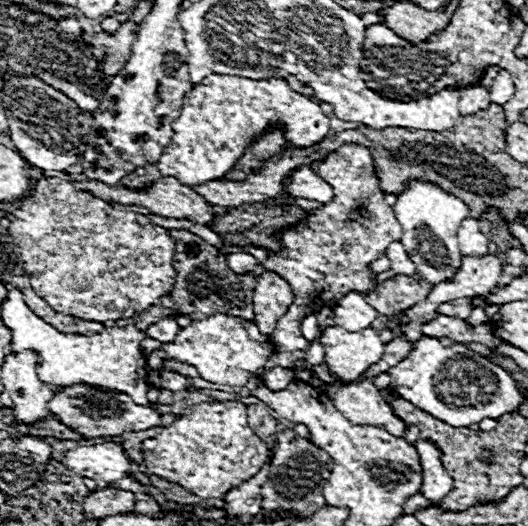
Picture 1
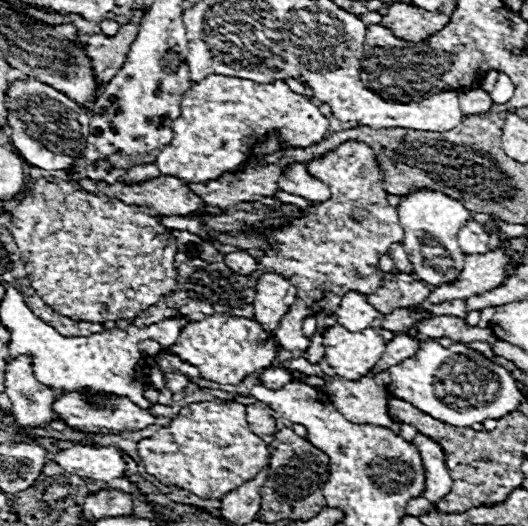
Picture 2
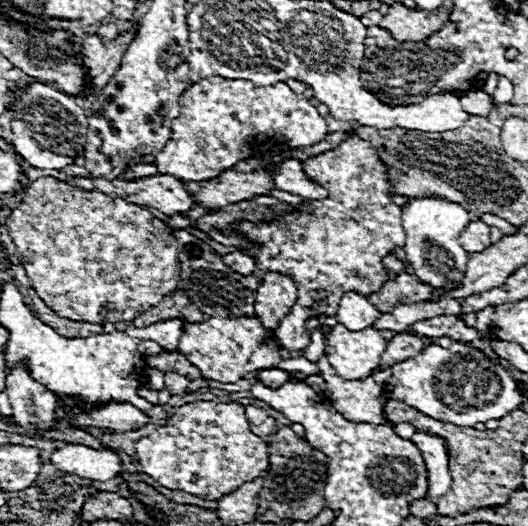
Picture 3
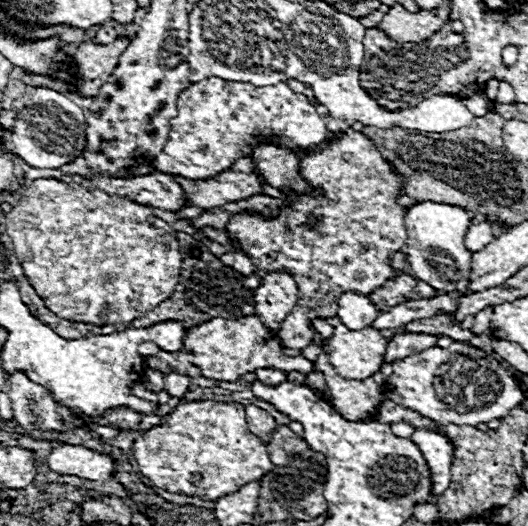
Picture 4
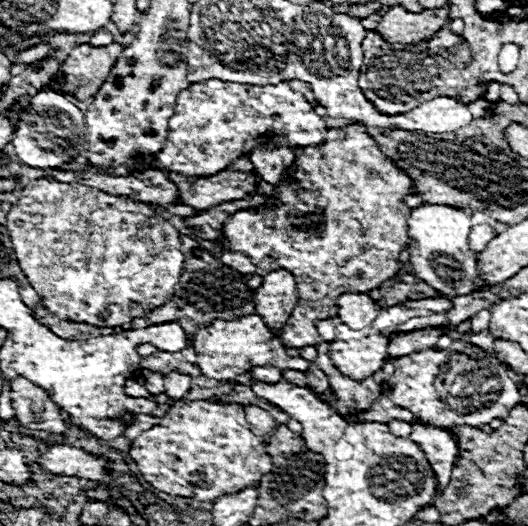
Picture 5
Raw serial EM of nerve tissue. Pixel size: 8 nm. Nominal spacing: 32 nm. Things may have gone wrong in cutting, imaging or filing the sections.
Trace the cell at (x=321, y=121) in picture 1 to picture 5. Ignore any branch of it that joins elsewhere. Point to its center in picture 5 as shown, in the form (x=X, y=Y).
(x=216, y=122)

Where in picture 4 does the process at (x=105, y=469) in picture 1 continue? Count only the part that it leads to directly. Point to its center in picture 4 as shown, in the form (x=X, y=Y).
(x=79, y=461)

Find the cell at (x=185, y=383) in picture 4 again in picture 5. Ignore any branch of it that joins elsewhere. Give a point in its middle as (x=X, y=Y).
(x=177, y=385)

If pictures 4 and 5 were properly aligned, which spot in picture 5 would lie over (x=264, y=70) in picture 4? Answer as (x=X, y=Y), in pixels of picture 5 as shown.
(x=264, y=70)

